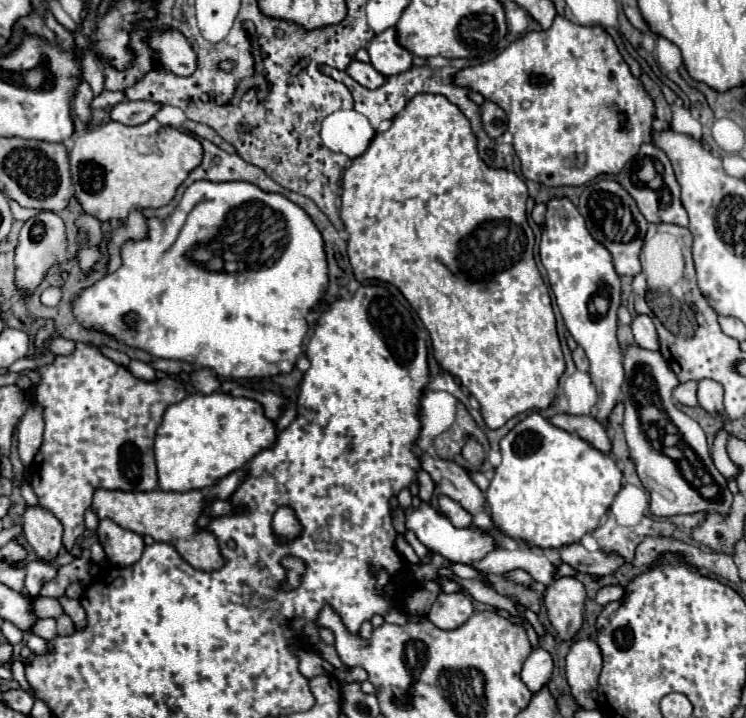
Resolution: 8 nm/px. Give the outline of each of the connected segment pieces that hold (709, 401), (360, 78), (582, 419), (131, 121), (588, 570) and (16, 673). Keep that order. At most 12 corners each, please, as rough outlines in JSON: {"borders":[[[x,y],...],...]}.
{"borders":[[[700,380],[699,405],[711,416],[723,412],[723,388]],[[351,62],[347,74],[373,90],[385,84],[385,76],[371,64]],[[555,414],[551,422],[601,452],[611,440],[593,416]],[[119,102],[111,120],[139,126],[159,110],[153,102]],[[581,544],[557,550],[577,572],[607,576],[625,560],[605,550],[589,552]],[[21,660],[11,662],[11,674],[31,694]]]}

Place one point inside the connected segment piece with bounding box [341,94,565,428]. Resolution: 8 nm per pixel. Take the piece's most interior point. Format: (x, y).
(424, 212)

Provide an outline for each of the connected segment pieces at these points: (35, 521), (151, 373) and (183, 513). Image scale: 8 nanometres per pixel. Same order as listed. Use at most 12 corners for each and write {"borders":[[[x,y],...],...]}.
{"borders":[[[27,506],[23,534],[39,558],[57,556],[63,524],[41,506]],[[131,360],[128,369],[140,380],[156,380],[156,371],[140,360]],[[97,488],[99,520],[177,546],[205,572],[225,564],[195,526],[203,492]]]}

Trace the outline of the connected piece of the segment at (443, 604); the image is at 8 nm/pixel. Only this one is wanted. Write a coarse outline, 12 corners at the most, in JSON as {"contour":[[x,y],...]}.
{"contour":[[439,594],[427,618],[455,630],[473,614],[471,598]]}

